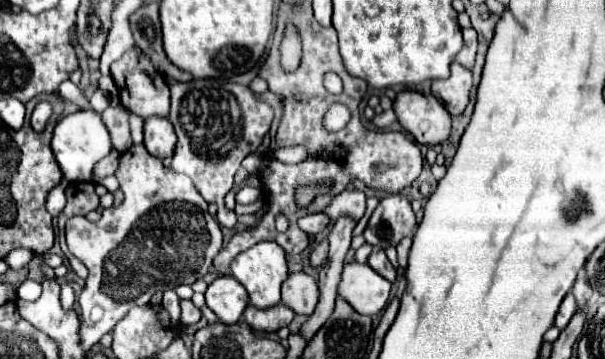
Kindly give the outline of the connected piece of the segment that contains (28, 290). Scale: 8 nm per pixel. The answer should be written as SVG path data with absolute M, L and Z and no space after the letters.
M26 279L20 287L18 287L18 297L24 299L24 301L34 301L38 299L42 293L42 285L34 279Z

